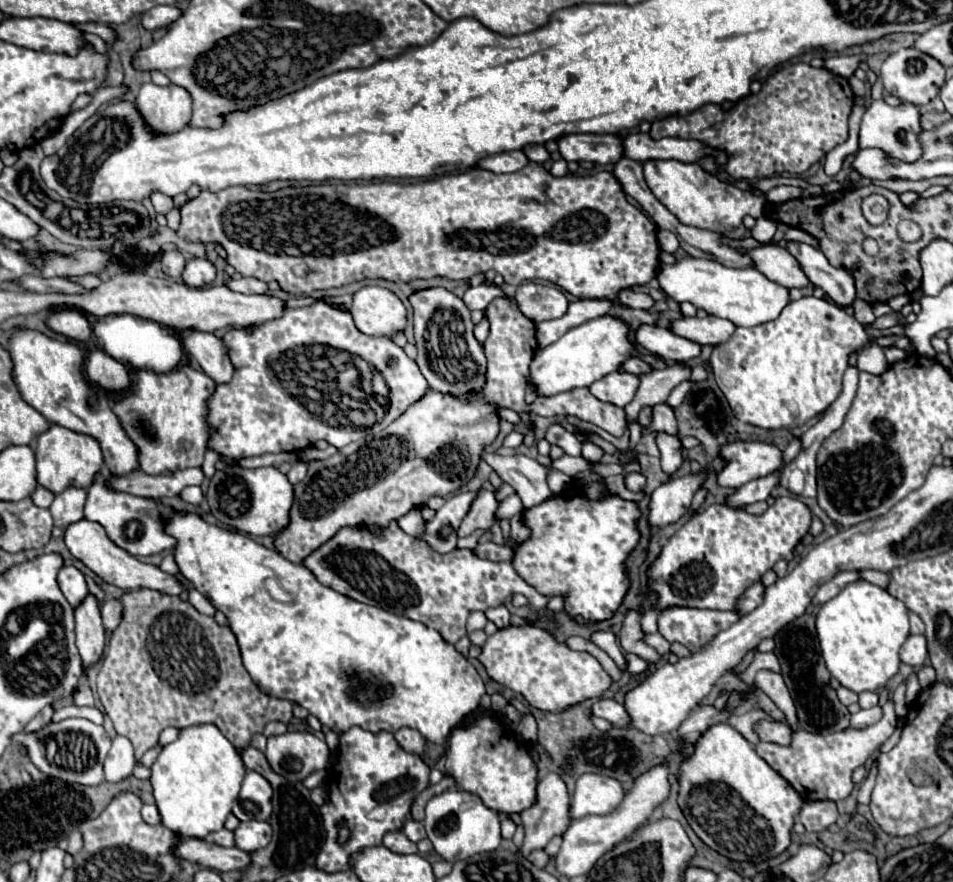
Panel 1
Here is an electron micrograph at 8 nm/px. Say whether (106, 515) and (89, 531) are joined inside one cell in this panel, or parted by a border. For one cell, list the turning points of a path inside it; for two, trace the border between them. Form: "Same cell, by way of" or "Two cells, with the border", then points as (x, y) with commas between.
Two cells, with the border (84, 518), (100, 523), (105, 528), (107, 537), (117, 547), (124, 549), (129, 555), (137, 558)

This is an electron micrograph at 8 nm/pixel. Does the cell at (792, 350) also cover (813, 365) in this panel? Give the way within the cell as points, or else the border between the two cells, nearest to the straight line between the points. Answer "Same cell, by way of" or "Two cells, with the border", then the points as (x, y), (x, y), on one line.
Same cell, by way of (805, 358)

